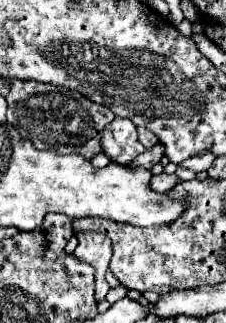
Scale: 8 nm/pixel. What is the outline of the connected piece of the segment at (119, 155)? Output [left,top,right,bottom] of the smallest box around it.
[101,117,145,165]

